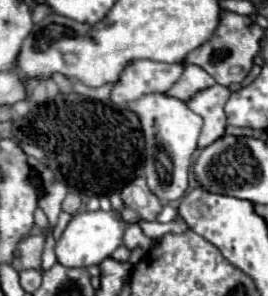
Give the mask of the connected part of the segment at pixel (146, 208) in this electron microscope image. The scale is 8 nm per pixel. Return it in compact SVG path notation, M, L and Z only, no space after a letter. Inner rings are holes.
M142 177L132 181L132 185L126 185L120 191L120 195L126 203L126 207L120 211L120 215L128 223L136 223L138 219L152 221L152 219L156 219L156 215L162 209L160 201L156 201L156 197L152 197L152 193L148 193L148 185L144 185Z

